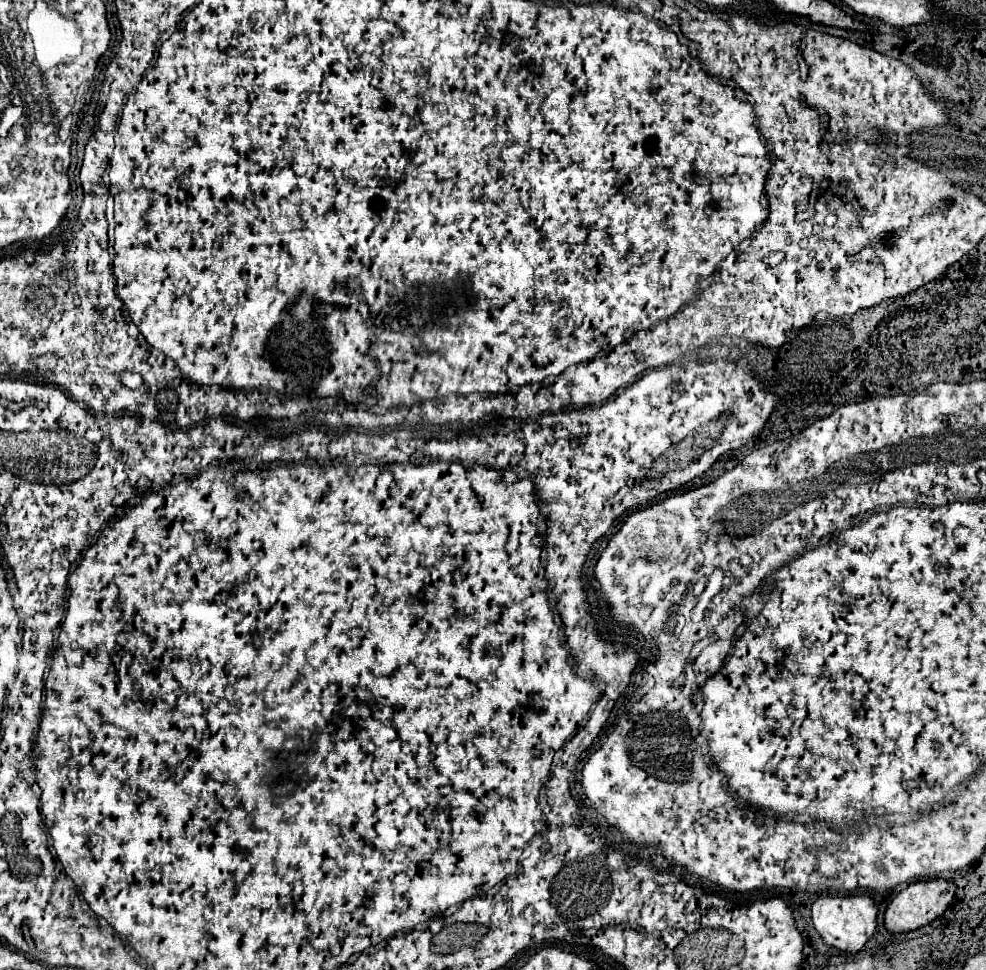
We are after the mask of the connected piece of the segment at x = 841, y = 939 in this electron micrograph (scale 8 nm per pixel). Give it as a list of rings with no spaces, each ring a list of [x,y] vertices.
[[[870,895],[848,897],[818,897],[812,905],[812,923],[822,941],[838,951],[858,953],[876,931],[878,907]]]

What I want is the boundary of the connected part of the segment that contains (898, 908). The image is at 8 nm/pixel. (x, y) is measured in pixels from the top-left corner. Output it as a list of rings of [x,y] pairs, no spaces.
[[[944,879],[910,883],[900,891],[884,913],[884,927],[890,933],[908,933],[940,917],[954,897],[954,885]]]

